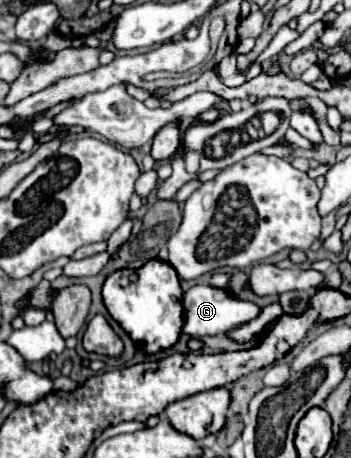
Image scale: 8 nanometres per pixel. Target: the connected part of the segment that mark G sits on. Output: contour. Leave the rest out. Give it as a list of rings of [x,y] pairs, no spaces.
[[[203,283],[203,285],[191,287],[183,295],[183,313],[185,313],[183,315],[185,321],[183,321],[181,331],[191,335],[191,337],[203,339],[203,337],[213,337],[213,335],[227,333],[227,331],[235,329],[237,325],[255,319],[261,313],[261,307],[257,307],[255,303],[237,299],[233,293],[229,293],[225,289],[215,289],[215,287],[207,285],[207,283]]]

